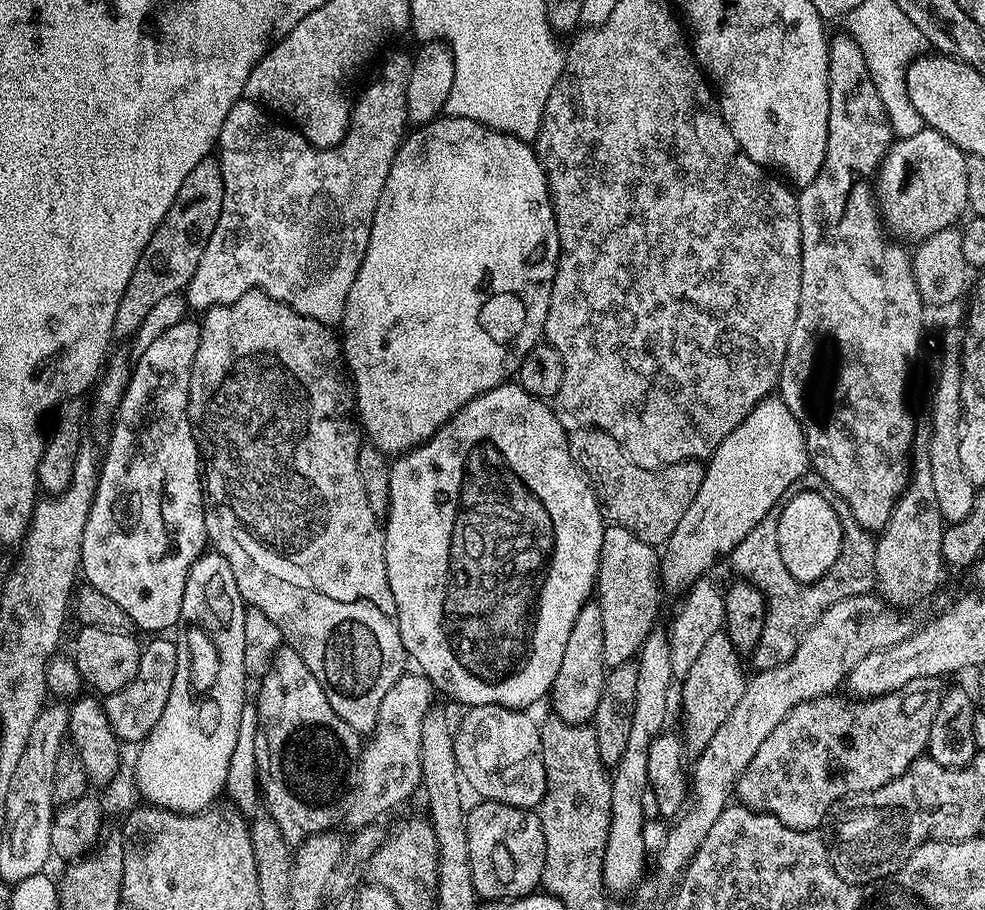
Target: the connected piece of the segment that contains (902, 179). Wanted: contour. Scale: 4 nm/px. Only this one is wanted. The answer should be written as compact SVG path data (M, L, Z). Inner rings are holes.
M927 126L918 134L897 139L888 147L874 181L874 195L885 229L901 241L919 242L938 234L938 230L953 227L969 211L967 161L966 153L950 138Z

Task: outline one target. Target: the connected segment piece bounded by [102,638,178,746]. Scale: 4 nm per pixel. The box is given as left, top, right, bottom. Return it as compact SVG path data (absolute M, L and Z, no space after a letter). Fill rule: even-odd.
M152 638L149 644L143 645L138 662L138 674L134 674L132 681L122 690L114 690L103 697L102 703L106 714L110 718L110 726L114 734L125 745L139 745L145 740L158 718L162 717L162 710L169 701L170 690L174 683L175 670L178 667L178 650L175 639Z

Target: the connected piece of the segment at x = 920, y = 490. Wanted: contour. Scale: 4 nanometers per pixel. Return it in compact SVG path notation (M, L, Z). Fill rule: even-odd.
M917 423L916 433L912 435L908 482L904 485L904 492L898 498L886 526L875 537L875 591L887 603L901 610L911 609L911 604L920 604L927 596L934 595L940 579L946 573L942 554L946 521L938 510L938 498L934 495L934 481L930 475L928 443L931 433L932 429L927 423Z

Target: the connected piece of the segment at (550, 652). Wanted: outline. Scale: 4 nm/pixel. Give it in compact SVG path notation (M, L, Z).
M501 386L484 393L484 395L474 398L465 408L461 408L457 416L447 420L444 427L437 430L435 436L431 436L427 444L419 444L410 452L403 453L402 458L396 458L391 461L390 470L390 506L384 530L384 553L386 554L386 574L390 582L390 594L394 594L396 603L396 613L398 614L398 630L402 634L404 651L417 664L419 671L428 677L429 682L433 684L437 693L445 692L452 700L461 700L464 706L486 706L487 704L497 704L503 708L519 708L521 710L531 709L532 700L540 700L549 695L550 686L556 677L556 668L562 666L562 650L564 644L570 639L570 626L572 620L578 618L578 610L581 604L589 603L590 590L596 587L596 565L598 563L598 550L602 546L606 520L603 515L598 514L598 501L595 492L590 490L588 477L583 475L579 468L572 462L572 455L566 443L566 431L564 424L556 420L552 412L548 412L547 403L542 402L539 396L529 396L524 389L519 386Z

